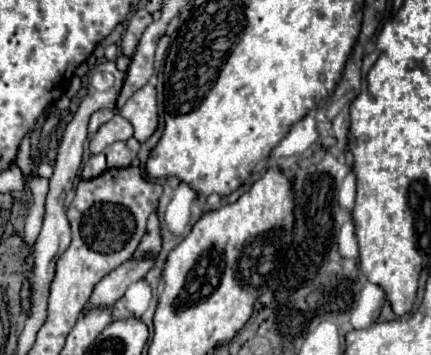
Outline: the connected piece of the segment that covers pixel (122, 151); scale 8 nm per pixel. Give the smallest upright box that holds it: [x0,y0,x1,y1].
[104,138,140,168]

